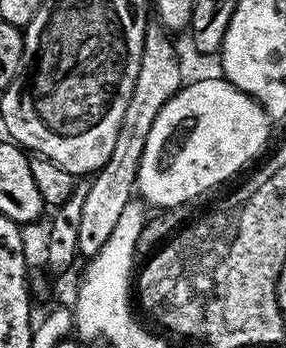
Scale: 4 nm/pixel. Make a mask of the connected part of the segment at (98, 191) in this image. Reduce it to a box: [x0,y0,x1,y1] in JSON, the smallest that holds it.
[77,20,184,259]

